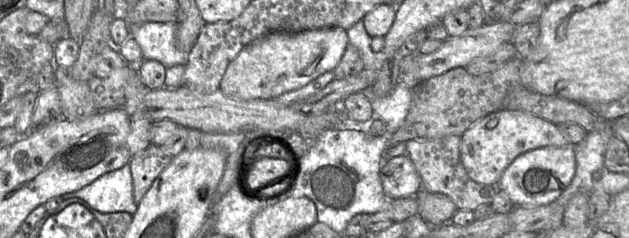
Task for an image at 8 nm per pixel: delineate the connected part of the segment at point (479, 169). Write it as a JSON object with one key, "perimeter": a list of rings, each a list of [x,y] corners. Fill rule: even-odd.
{"perimeter":[[[499,110],[478,120],[464,132],[460,156],[473,181],[496,186],[505,169],[521,154],[537,148],[568,144],[558,126],[548,120],[522,111]]]}

